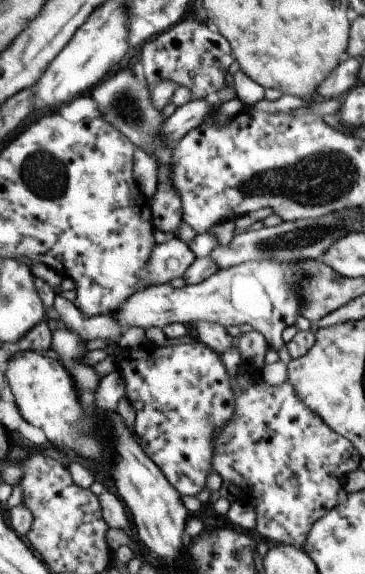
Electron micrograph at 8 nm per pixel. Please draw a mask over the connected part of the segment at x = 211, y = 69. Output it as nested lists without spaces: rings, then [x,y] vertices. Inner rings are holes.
[[[188,18],[188,20],[182,19],[178,24],[175,24],[174,27],[170,28],[170,30],[163,32],[162,35],[158,35],[156,38],[149,40],[147,43],[145,43],[142,47],[140,47],[139,53],[141,55],[142,64],[144,68],[144,76],[148,84],[150,84],[152,88],[156,86],[159,82],[162,82],[162,80],[173,80],[176,81],[179,84],[179,86],[187,86],[188,88],[190,88],[190,90],[192,90],[192,92],[195,94],[195,98],[200,99],[213,98],[214,93],[217,90],[220,90],[220,88],[222,88],[225,85],[224,75],[232,71],[234,68],[234,60],[230,55],[231,48],[226,38],[224,38],[217,30],[214,30],[213,32],[212,30],[208,30],[206,22],[202,20],[200,21],[198,19],[194,20],[194,18]]]

